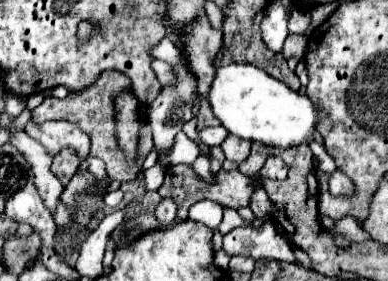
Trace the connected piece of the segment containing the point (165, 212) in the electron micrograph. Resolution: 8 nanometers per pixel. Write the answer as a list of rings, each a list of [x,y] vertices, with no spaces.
[[[163,200],[163,202],[157,206],[155,216],[157,216],[157,220],[159,220],[159,224],[161,224],[163,228],[169,228],[169,226],[173,226],[175,220],[177,220],[177,206],[175,206],[171,200]]]

